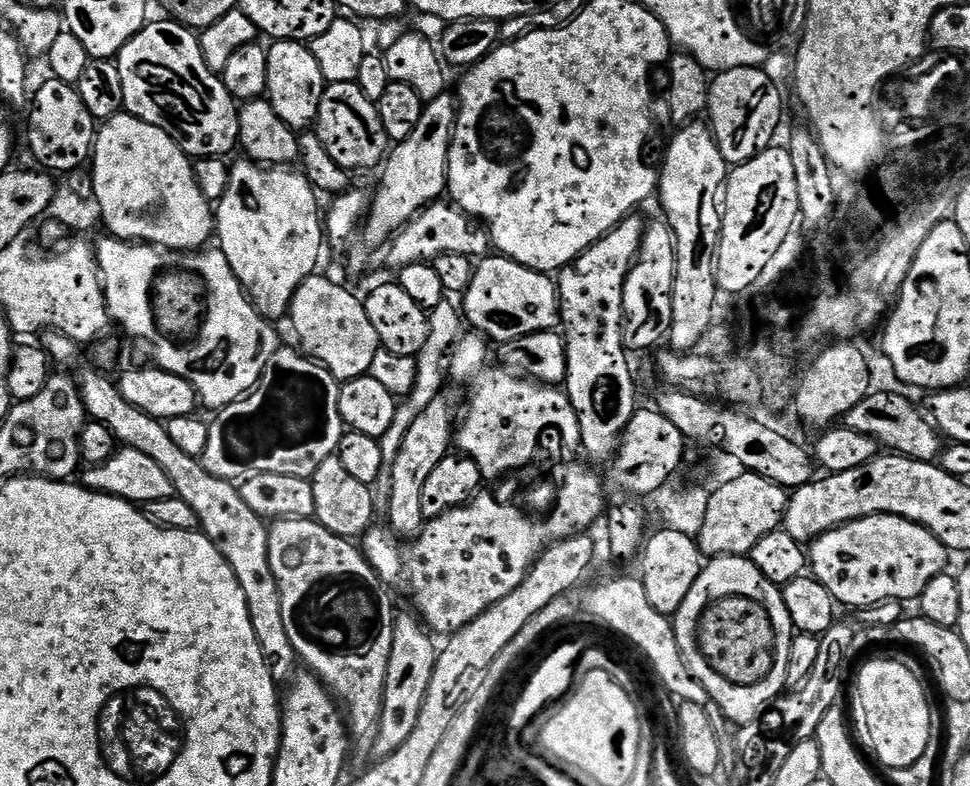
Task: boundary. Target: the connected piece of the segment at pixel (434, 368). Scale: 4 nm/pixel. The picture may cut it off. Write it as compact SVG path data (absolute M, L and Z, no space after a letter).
M446 298L438 307L428 312L428 321L430 322L430 334L426 338L426 346L420 351L416 359L416 381L414 390L406 397L403 397L396 405L394 422L390 422L390 430L386 434L379 436L379 442L382 446L382 458L385 465L391 466L394 458L398 458L398 450L402 450L402 438L406 438L406 430L410 430L410 425L414 423L414 418L430 406L434 398L440 396L444 391L444 383L449 383L450 373L448 370L448 358L452 347L462 335L462 312L459 307L451 304L451 299Z

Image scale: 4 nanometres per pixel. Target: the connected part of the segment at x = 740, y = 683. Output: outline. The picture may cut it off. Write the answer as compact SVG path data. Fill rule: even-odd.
M717 556L709 559L701 567L694 586L690 586L686 602L682 602L676 611L674 627L678 650L690 674L702 682L712 701L733 725L756 724L764 707L780 691L785 691L790 642L794 635L790 610L786 610L783 591L771 584L748 556Z

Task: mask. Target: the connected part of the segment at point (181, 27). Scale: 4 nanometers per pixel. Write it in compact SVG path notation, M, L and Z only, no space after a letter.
M153 19L145 24L138 34L134 34L134 38L130 38L130 42L126 42L126 46L122 46L119 56L115 57L118 74L122 74L123 111L170 134L189 158L227 157L227 152L237 151L240 142L238 101L226 90L223 79L212 72L210 66L206 66L199 35L179 20L163 19Z

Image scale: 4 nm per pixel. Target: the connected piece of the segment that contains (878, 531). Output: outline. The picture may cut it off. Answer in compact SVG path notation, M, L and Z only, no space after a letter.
M867 516L861 520L851 520L841 528L823 532L810 544L810 572L830 590L837 605L849 604L852 608L863 610L878 602L899 600L915 601L926 590L930 578L949 567L950 553L944 543L930 530L901 516Z

